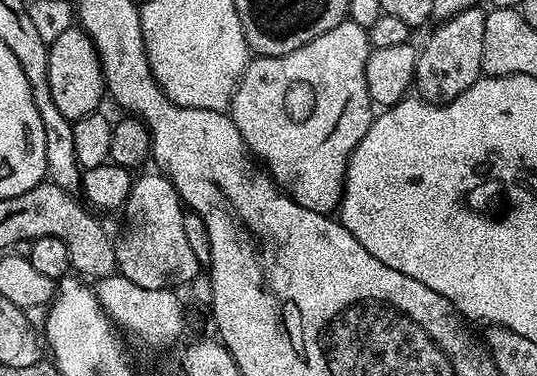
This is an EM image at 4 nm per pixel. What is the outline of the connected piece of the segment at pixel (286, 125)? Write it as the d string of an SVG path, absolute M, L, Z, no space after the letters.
M347 19L334 26L334 30L318 34L318 38L306 42L306 46L290 50L290 54L256 56L240 77L232 96L230 115L249 152L267 169L281 189L306 210L332 214L339 209L348 159L370 130L374 119L374 105L366 90L369 51L367 28Z

